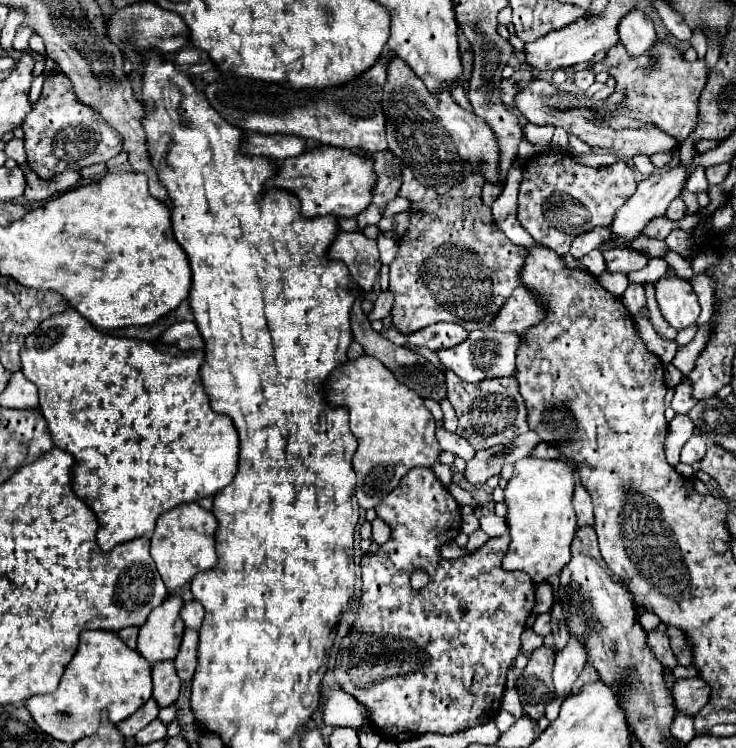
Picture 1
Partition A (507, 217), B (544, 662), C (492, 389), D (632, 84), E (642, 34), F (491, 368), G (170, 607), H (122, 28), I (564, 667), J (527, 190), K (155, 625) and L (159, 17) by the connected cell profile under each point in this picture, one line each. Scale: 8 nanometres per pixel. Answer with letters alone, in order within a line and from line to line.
A
B
C
D
E
F
G K
H L
I
J

